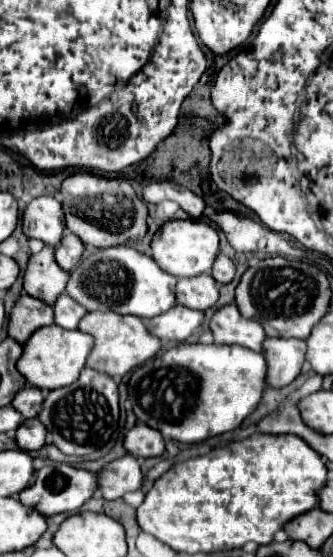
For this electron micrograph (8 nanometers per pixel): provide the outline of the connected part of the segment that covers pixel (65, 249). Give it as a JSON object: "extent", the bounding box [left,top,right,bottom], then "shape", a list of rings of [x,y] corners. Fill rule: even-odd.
{"extent":[56,232,84,272],"shape":[[[66,232],[62,242],[58,244],[56,248],[56,262],[66,270],[66,272],[72,272],[72,268],[80,262],[84,254],[84,244],[82,240],[78,240],[78,236]]]}

